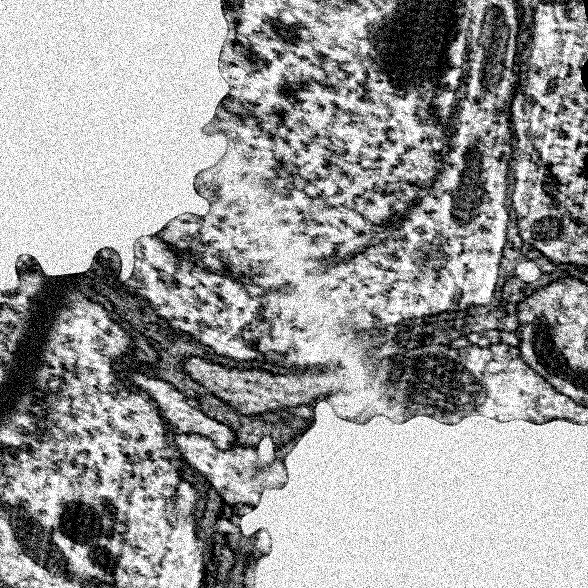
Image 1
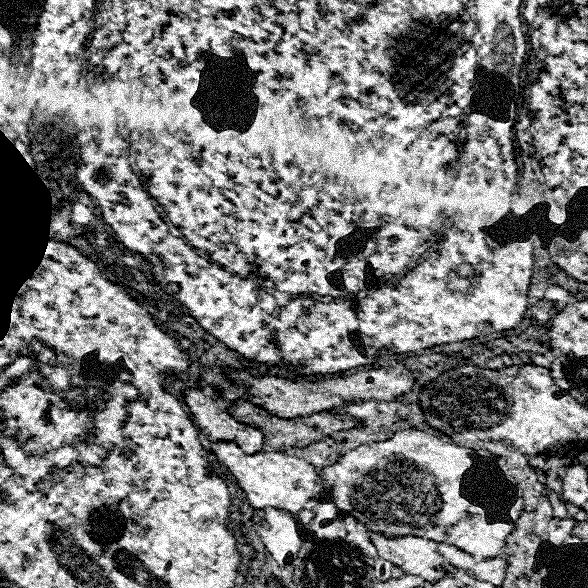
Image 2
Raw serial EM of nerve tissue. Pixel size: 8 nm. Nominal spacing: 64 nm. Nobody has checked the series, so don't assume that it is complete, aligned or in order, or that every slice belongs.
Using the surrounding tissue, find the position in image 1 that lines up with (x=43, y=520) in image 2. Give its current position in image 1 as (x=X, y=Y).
(x=14, y=517)

